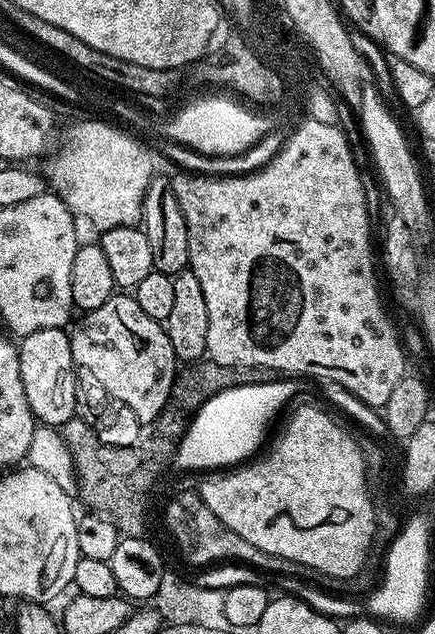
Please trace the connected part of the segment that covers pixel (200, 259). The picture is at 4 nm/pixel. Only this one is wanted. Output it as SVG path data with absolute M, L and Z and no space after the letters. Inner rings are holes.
M308 118L297 128L291 135L285 137L284 145L280 151L273 156L271 162L266 163L250 174L230 175L228 177L216 177L208 174L195 174L187 172L176 172L176 175L170 178L172 183L172 191L178 200L178 204L182 208L182 216L186 216L186 228L190 236L190 256L188 257L189 267L194 272L194 276L198 276L198 284L202 284L202 296L206 296L206 316L210 316L210 328L206 328L206 344L208 345L207 357L218 364L226 364L227 366L261 366L262 368L274 368L281 376L298 376L296 374L305 374L308 378L314 380L334 380L337 384L350 391L354 397L373 408L382 408L386 404L386 400L390 400L390 396L394 392L394 387L398 384L398 380L406 377L404 370L404 358L406 351L400 342L400 336L397 327L388 319L388 314L384 311L384 302L380 299L380 290L376 287L376 266L372 263L372 234L368 231L368 194L364 191L364 182L360 179L360 170L356 167L356 158L352 155L352 146L348 143L348 138L341 131L341 127L331 126L330 124L320 124L317 120Z

